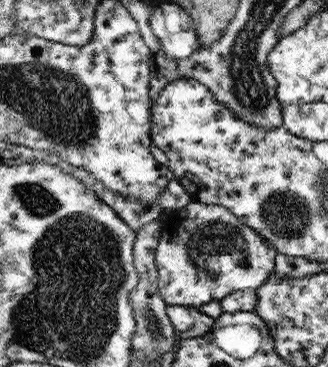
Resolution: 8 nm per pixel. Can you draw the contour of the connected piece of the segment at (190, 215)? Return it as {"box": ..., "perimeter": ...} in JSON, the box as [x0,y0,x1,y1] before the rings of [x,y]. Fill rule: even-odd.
{"box":[156,201,279,306],"perimeter":[[[193,201],[189,206],[181,210],[171,210],[170,217],[164,222],[164,237],[160,241],[156,259],[157,265],[160,268],[160,292],[169,306],[202,306],[212,301],[224,300],[230,292],[258,288],[265,280],[268,280],[268,277],[274,272],[275,257],[277,257],[277,255],[279,255],[277,250],[268,241],[265,241],[260,233],[257,233],[255,229],[251,229],[248,225],[245,225],[235,213],[229,211],[225,206]]]}

